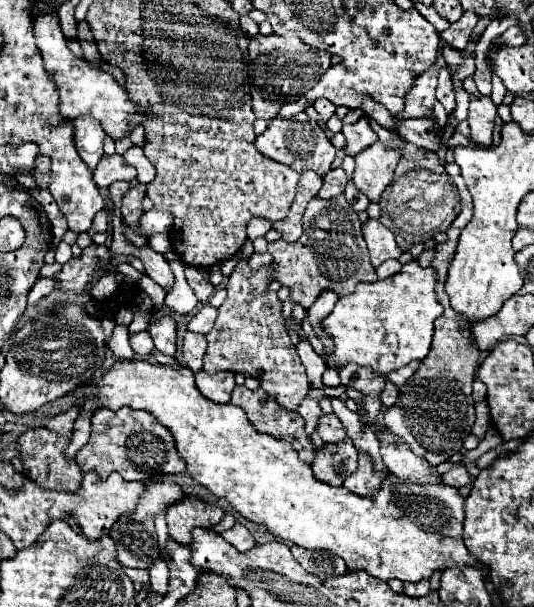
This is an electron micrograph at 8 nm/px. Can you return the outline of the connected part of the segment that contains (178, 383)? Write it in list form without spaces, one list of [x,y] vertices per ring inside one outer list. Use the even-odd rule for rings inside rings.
[[[134,359],[134,361],[120,361],[120,363],[112,365],[112,369],[110,369],[110,371],[108,371],[108,373],[92,387],[92,389],[86,389],[84,397],[82,397],[80,401],[76,401],[76,405],[82,409],[84,399],[94,397],[94,395],[100,397],[100,407],[106,407],[106,409],[120,409],[120,407],[128,405],[128,407],[132,407],[132,409],[146,409],[146,411],[150,411],[150,413],[152,413],[164,427],[168,427],[170,433],[174,435],[178,453],[180,453],[180,457],[184,457],[184,461],[186,461],[186,465],[188,465],[188,473],[192,475],[192,479],[198,481],[200,485],[208,487],[216,497],[226,499],[226,501],[232,505],[232,509],[238,511],[238,515],[242,515],[242,517],[246,517],[246,519],[250,519],[250,521],[254,521],[254,523],[258,523],[258,525],[264,525],[274,537],[280,537],[280,539],[290,541],[290,543],[294,543],[294,545],[298,545],[298,547],[304,547],[304,549],[318,549],[318,547],[330,549],[332,553],[340,555],[340,557],[346,561],[348,569],[366,569],[372,577],[378,577],[378,579],[382,579],[382,581],[400,579],[400,581],[412,581],[412,583],[416,583],[416,581],[420,581],[422,577],[430,577],[436,569],[462,567],[462,565],[476,565],[476,567],[480,567],[480,569],[486,573],[484,565],[482,565],[480,561],[476,561],[476,557],[470,555],[468,549],[466,549],[464,543],[462,543],[464,499],[458,495],[458,489],[456,489],[456,487],[450,487],[450,485],[428,485],[428,487],[422,487],[422,485],[402,485],[402,483],[392,475],[388,481],[382,483],[382,487],[380,487],[380,491],[376,493],[376,497],[356,497],[354,493],[350,493],[350,491],[344,489],[344,487],[330,487],[330,485],[326,485],[326,483],[320,483],[320,481],[316,481],[316,477],[314,477],[310,465],[304,463],[304,461],[294,453],[292,445],[288,445],[286,441],[278,441],[278,439],[274,439],[274,437],[270,437],[270,435],[262,435],[262,433],[258,433],[256,429],[252,429],[252,423],[246,419],[246,413],[244,413],[240,407],[230,405],[230,403],[228,403],[228,405],[222,405],[222,403],[216,405],[214,401],[208,401],[208,399],[196,389],[196,385],[194,385],[194,373],[192,373],[190,369],[168,371],[168,369],[162,369],[162,365],[156,365],[156,363],[150,363],[150,361],[140,361],[140,359]]]

